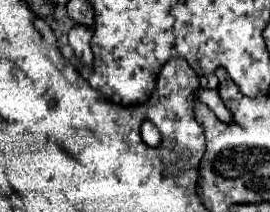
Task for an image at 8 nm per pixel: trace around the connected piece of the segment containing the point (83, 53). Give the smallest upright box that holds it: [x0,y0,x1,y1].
[68,25,94,67]

